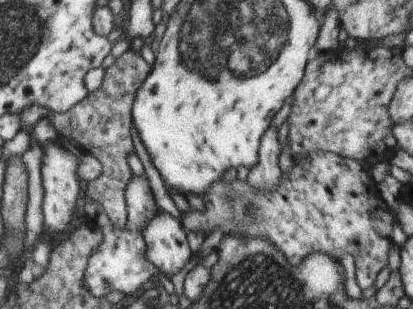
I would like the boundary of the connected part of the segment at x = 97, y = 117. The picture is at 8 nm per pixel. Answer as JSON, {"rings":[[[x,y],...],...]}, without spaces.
{"rings":[[[134,51],[125,52],[106,70],[105,79],[100,88],[89,92],[89,97],[77,104],[72,111],[46,114],[49,124],[55,128],[58,138],[74,140],[82,154],[88,153],[101,162],[101,174],[89,181],[86,195],[95,200],[107,217],[117,226],[123,228],[127,223],[128,208],[125,208],[125,186],[131,183],[131,170],[127,164],[127,154],[135,152],[131,138],[132,105],[136,93],[152,72],[152,66]]]}

